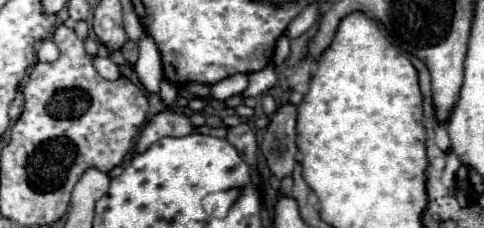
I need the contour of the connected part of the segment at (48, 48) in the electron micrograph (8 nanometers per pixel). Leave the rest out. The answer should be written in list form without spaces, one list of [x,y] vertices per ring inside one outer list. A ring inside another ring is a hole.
[[[44,39],[38,51],[38,61],[42,63],[52,63],[58,59],[58,47],[52,43],[52,39]]]

